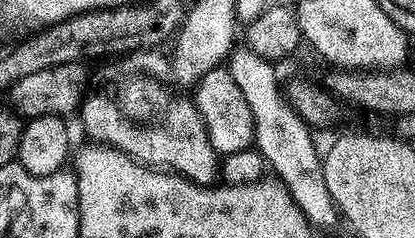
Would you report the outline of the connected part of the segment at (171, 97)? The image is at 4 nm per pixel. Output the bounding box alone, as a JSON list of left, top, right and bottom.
[78,48,222,186]

